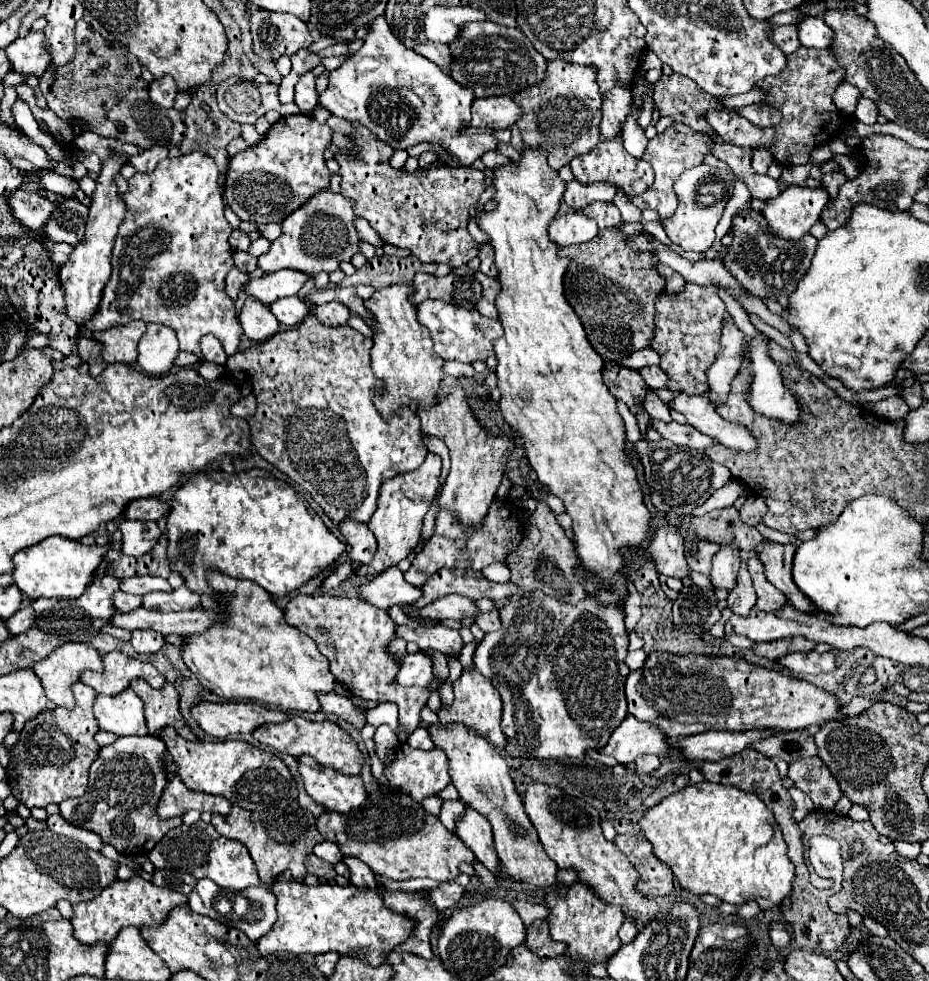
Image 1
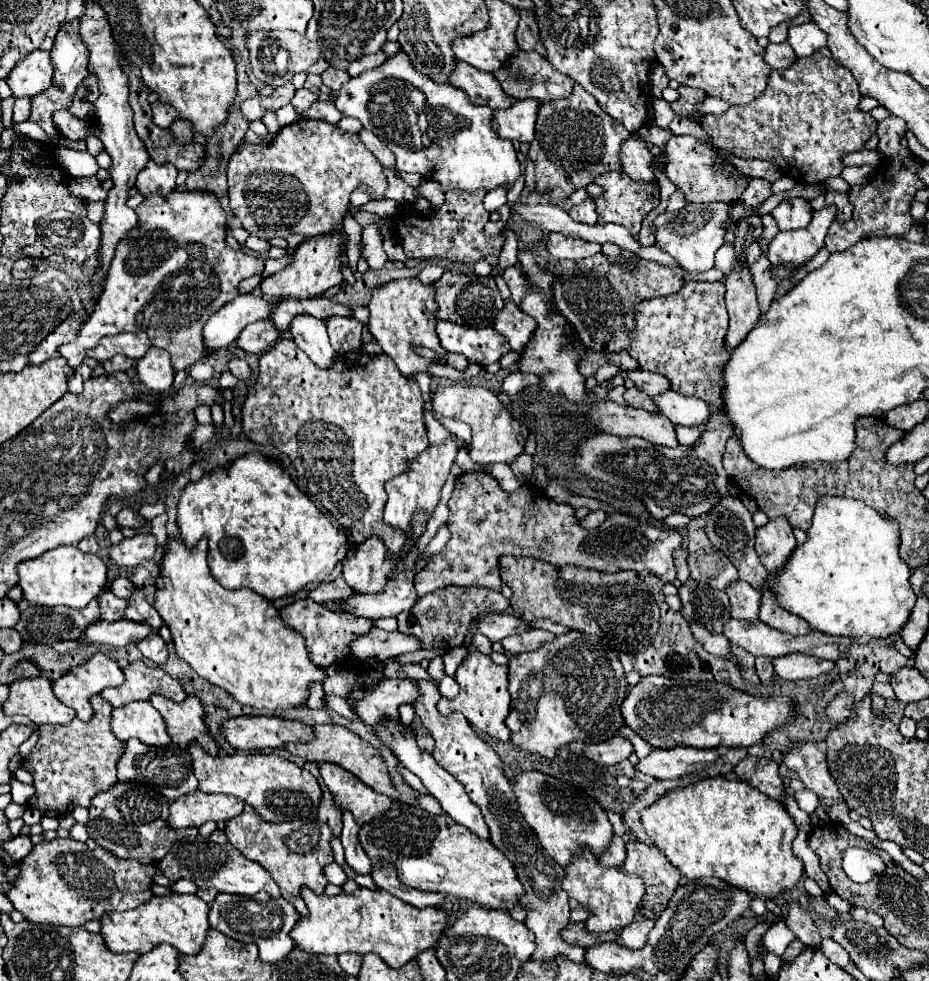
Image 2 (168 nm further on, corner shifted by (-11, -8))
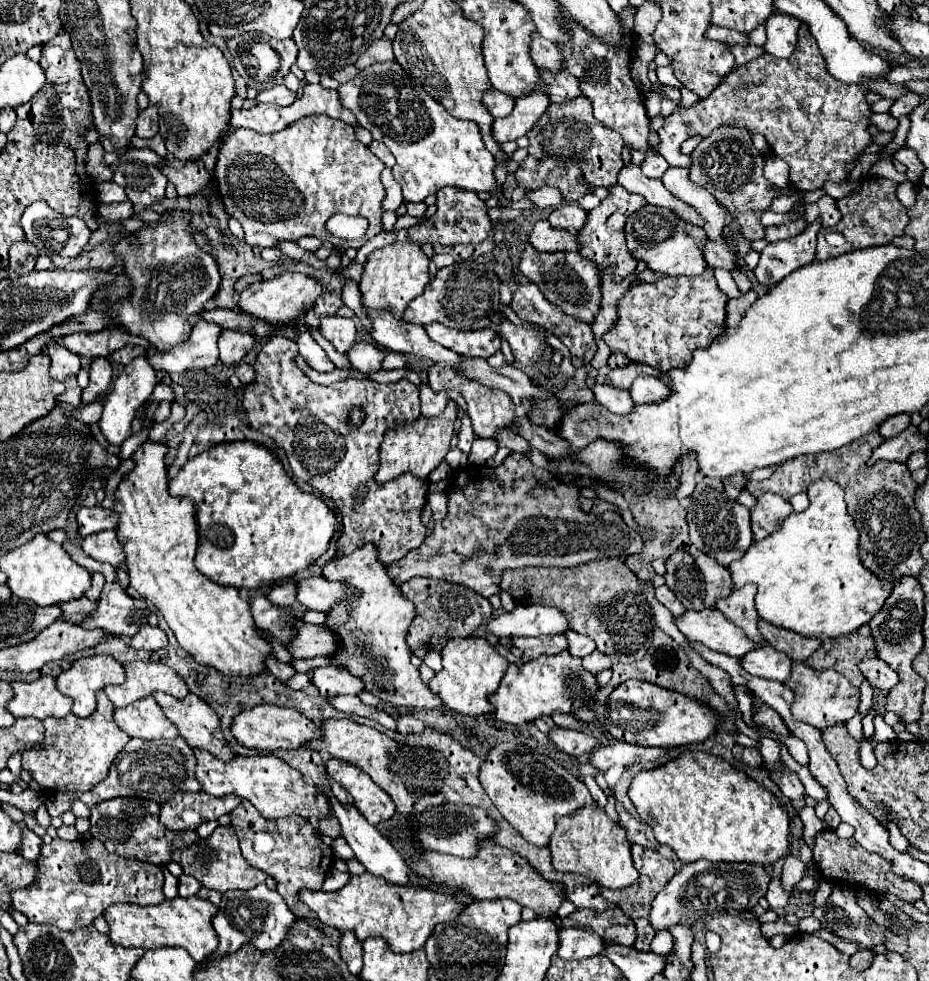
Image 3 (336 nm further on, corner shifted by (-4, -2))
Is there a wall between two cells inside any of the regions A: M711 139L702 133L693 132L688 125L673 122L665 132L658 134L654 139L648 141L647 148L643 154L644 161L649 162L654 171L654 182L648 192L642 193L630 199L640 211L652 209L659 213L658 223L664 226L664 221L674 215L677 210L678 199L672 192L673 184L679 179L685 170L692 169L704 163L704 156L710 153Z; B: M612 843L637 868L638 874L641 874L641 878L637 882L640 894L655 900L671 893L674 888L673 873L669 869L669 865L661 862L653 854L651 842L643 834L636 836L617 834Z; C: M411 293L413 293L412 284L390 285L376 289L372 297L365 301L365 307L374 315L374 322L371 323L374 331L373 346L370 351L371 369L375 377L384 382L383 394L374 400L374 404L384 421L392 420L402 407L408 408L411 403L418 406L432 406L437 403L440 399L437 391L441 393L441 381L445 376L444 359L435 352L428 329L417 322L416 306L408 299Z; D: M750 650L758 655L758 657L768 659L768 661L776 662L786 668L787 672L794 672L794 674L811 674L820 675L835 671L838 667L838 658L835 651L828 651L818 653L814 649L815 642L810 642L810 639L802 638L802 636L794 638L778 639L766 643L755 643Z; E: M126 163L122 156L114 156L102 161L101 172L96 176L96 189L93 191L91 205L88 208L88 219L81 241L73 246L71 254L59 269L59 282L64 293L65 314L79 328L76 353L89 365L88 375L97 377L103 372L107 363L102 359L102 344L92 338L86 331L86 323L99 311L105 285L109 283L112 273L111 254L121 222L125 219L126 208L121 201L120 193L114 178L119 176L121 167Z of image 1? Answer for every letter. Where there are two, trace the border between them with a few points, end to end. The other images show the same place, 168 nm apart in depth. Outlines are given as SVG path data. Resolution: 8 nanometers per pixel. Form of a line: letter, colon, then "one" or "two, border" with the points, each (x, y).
A: one
B: one
C: one
D: two, border (814, 650), (789, 652), (776, 662)
E: one

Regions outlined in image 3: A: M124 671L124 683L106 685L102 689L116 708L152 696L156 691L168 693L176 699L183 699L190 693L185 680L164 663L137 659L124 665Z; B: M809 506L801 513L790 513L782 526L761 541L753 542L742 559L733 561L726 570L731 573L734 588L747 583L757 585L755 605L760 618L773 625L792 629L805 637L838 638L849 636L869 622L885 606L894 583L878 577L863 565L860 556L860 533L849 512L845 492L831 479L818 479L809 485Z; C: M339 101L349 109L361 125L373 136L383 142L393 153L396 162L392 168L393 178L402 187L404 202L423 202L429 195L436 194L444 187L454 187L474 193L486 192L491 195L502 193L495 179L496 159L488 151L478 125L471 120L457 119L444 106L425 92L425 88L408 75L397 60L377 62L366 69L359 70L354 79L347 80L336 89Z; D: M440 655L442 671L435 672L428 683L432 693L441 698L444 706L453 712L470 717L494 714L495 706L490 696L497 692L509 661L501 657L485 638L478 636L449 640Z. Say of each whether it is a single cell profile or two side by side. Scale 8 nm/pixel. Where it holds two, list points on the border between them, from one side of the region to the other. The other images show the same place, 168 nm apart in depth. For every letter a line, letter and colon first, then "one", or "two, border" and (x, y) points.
A: one
B: one
C: one
D: one

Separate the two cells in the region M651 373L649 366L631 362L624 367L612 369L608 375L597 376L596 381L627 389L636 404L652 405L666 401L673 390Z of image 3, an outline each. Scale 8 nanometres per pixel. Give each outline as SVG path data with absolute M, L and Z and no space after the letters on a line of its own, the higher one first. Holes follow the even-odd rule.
M627 363L624 367L612 369L608 375L597 376L596 381L600 384L609 384L613 387L629 390L629 386L633 384L634 379L644 375L651 375L652 371L649 366L641 363Z
M644 375L634 379L629 386L630 397L636 404L652 405L666 401L673 390L670 386L664 385L657 375Z

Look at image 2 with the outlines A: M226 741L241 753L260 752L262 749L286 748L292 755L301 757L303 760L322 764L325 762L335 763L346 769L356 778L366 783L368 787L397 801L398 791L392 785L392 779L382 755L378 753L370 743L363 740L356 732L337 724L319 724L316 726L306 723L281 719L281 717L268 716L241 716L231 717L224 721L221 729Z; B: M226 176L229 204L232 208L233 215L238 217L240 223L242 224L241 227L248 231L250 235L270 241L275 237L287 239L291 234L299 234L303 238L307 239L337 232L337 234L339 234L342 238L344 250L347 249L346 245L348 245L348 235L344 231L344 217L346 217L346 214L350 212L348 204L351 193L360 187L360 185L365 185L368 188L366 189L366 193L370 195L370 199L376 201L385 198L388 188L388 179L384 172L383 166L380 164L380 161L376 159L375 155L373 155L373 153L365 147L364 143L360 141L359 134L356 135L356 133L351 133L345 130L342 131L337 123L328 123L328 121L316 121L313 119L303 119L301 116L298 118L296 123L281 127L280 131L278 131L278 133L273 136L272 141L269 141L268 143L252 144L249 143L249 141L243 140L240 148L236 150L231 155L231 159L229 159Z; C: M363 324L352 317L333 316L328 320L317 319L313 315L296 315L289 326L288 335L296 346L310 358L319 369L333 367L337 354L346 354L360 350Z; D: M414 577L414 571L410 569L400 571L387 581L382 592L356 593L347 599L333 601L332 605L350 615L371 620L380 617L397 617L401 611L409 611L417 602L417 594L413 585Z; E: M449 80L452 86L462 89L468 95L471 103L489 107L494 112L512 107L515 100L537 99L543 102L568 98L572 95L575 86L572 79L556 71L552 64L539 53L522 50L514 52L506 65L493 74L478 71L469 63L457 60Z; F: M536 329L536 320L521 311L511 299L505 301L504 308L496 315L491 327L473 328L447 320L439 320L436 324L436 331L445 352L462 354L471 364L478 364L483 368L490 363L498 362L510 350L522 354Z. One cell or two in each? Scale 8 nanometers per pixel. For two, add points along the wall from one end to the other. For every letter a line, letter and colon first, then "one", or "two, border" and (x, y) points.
A: two, border (313, 726), (314, 738), (312, 740), (302, 743), (290, 742), (285, 747)
B: one
C: two, border (325, 320), (329, 343), (337, 353)
D: one
E: two, border (493, 74), (502, 88), (515, 99)
F: two, border (492, 328), (507, 341), (511, 349)

